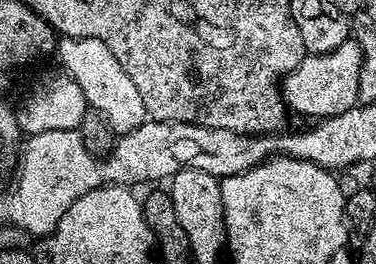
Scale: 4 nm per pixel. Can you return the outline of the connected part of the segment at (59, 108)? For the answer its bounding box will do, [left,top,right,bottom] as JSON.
[16,35,126,135]

